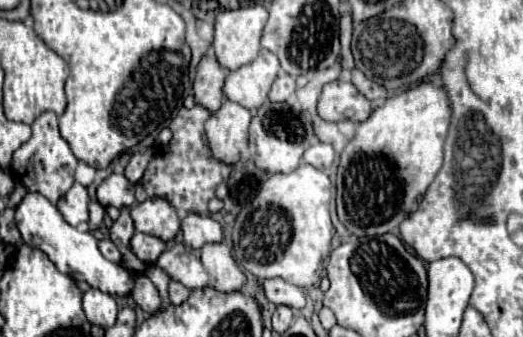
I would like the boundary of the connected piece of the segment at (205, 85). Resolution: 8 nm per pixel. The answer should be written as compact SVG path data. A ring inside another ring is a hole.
M204 55L196 67L194 77L194 97L200 105L208 107L208 111L216 111L222 103L222 87L226 79L226 69L220 67L216 57Z

